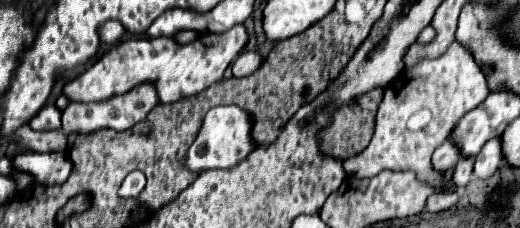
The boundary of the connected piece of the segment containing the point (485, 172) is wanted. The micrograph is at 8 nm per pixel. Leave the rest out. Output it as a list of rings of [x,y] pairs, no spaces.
[[[501,138],[497,140],[489,140],[489,144],[485,144],[485,148],[481,148],[481,152],[475,156],[475,174],[479,178],[489,178],[499,164],[503,162],[503,150],[501,150]]]

